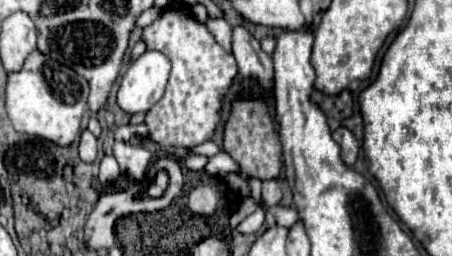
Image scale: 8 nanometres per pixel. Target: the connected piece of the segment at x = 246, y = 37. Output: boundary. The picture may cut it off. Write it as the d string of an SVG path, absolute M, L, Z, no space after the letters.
M232 26L232 54L238 62L238 72L242 76L252 76L264 88L272 88L272 58L266 52L262 52L260 42L244 26Z

